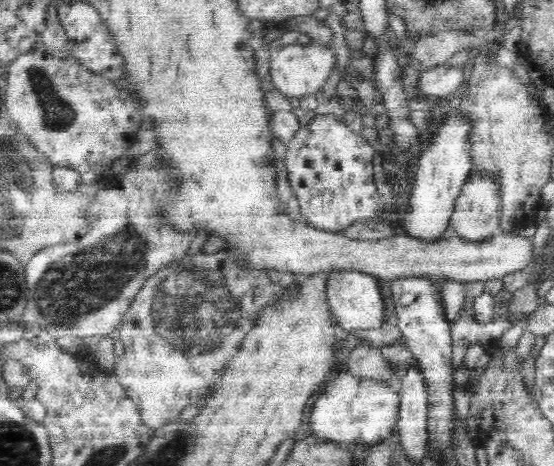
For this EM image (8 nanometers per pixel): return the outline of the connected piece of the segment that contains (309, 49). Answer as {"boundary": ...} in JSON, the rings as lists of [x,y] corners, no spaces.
{"boundary":[[[311,40],[304,44],[290,44],[275,50],[269,61],[269,73],[273,85],[291,100],[300,99],[305,95],[318,94],[332,69],[336,65],[336,53],[330,44]]]}

